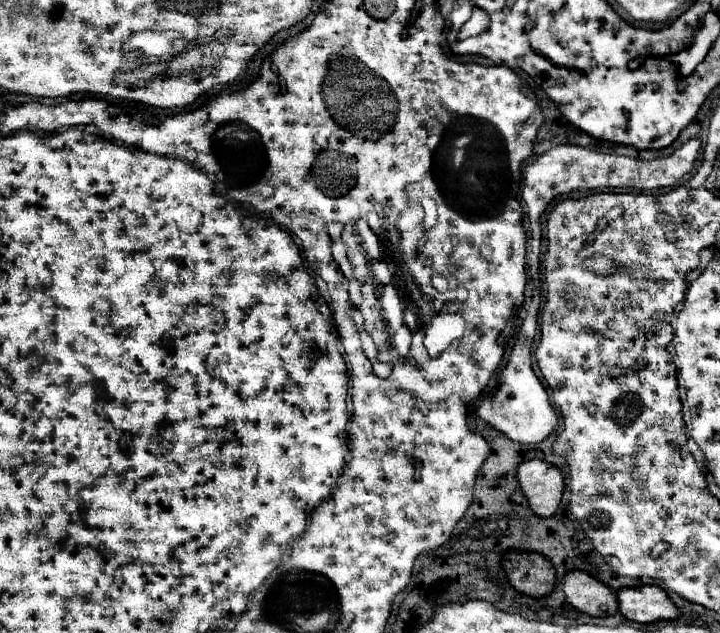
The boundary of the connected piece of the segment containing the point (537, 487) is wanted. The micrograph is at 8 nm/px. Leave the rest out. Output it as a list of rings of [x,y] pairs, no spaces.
[[[529,459],[519,465],[517,479],[535,515],[551,517],[557,511],[565,481],[555,465],[541,459]]]

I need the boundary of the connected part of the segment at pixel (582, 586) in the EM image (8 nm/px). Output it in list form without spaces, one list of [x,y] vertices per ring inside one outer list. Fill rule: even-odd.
[[[571,571],[563,579],[563,591],[567,601],[593,617],[615,615],[619,611],[617,595],[601,581],[585,571]]]

